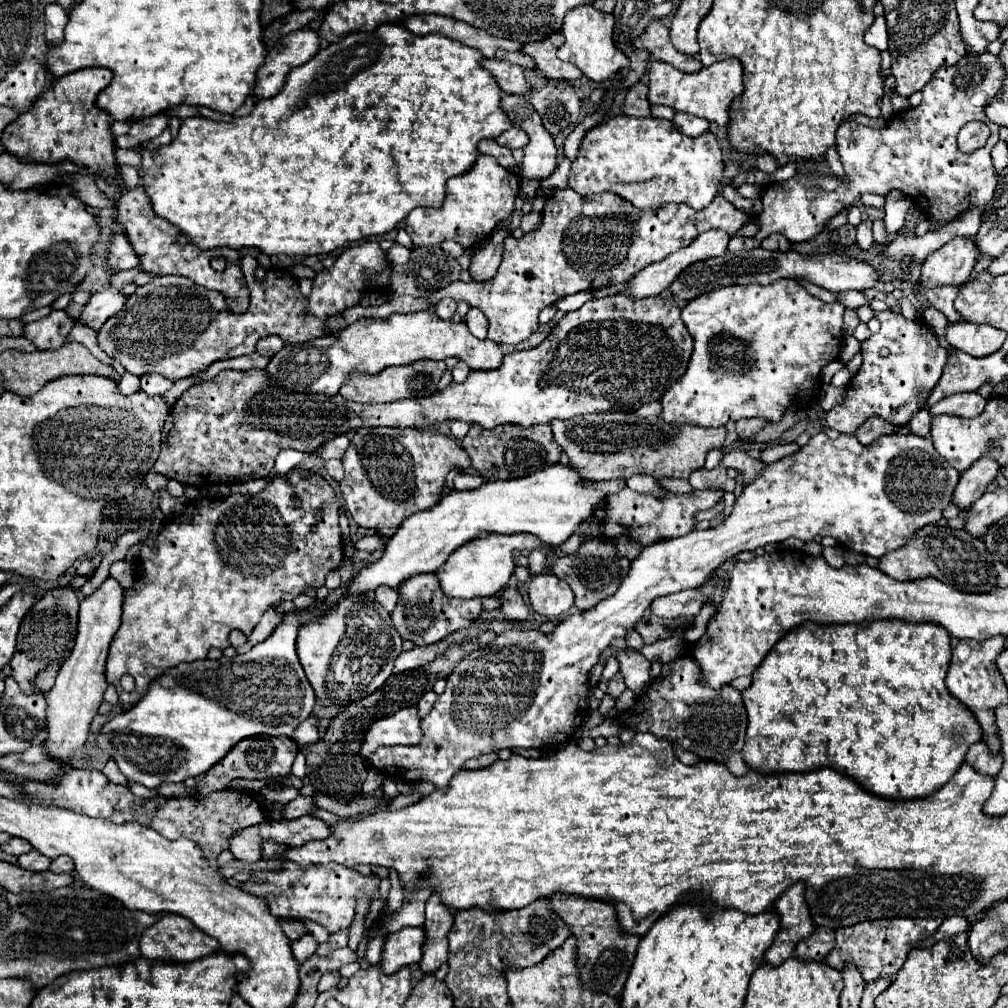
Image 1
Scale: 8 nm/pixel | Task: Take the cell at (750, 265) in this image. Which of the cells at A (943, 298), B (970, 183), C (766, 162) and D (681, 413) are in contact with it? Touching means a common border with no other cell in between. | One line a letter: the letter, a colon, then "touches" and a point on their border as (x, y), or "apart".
A: apart
B: touches (744, 250)
C: apart
D: touches (739, 284)

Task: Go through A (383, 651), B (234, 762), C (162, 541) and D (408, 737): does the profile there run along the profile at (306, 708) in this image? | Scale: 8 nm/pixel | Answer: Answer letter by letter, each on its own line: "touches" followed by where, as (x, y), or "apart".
A: touches (302, 666)
B: touches (241, 741)
C: touches (164, 674)
D: apart

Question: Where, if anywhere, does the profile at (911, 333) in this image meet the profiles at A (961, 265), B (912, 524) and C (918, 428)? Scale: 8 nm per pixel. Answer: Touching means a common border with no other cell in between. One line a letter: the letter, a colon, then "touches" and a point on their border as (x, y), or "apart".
A: apart
B: touches (847, 434)
C: touches (913, 415)

